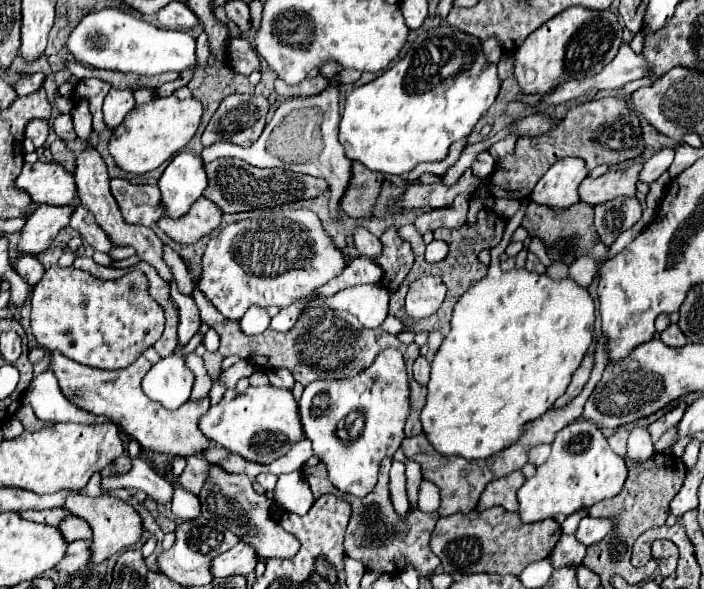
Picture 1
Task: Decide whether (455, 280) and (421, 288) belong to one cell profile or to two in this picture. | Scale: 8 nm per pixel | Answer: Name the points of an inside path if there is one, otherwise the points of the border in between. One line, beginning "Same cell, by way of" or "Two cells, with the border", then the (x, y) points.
Two cells, with the border (419, 322), (421, 320), (427, 319), (428, 317), (431, 317), (442, 306), (442, 303), (444, 302), (447, 293), (447, 287), (444, 282)

